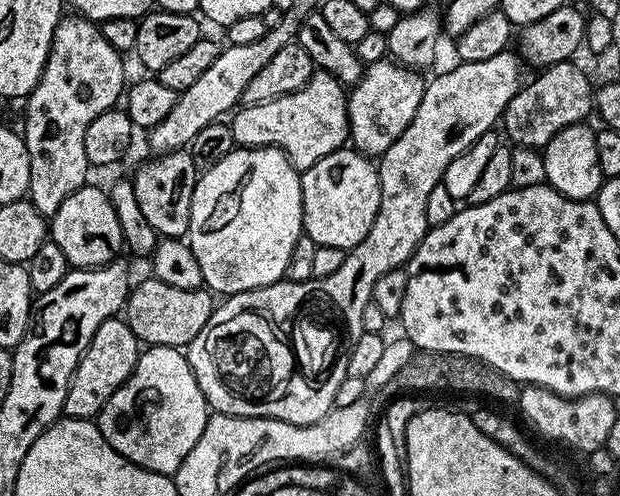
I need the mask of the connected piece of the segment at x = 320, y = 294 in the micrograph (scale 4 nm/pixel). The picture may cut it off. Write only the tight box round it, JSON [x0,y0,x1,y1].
[186,49,522,425]

